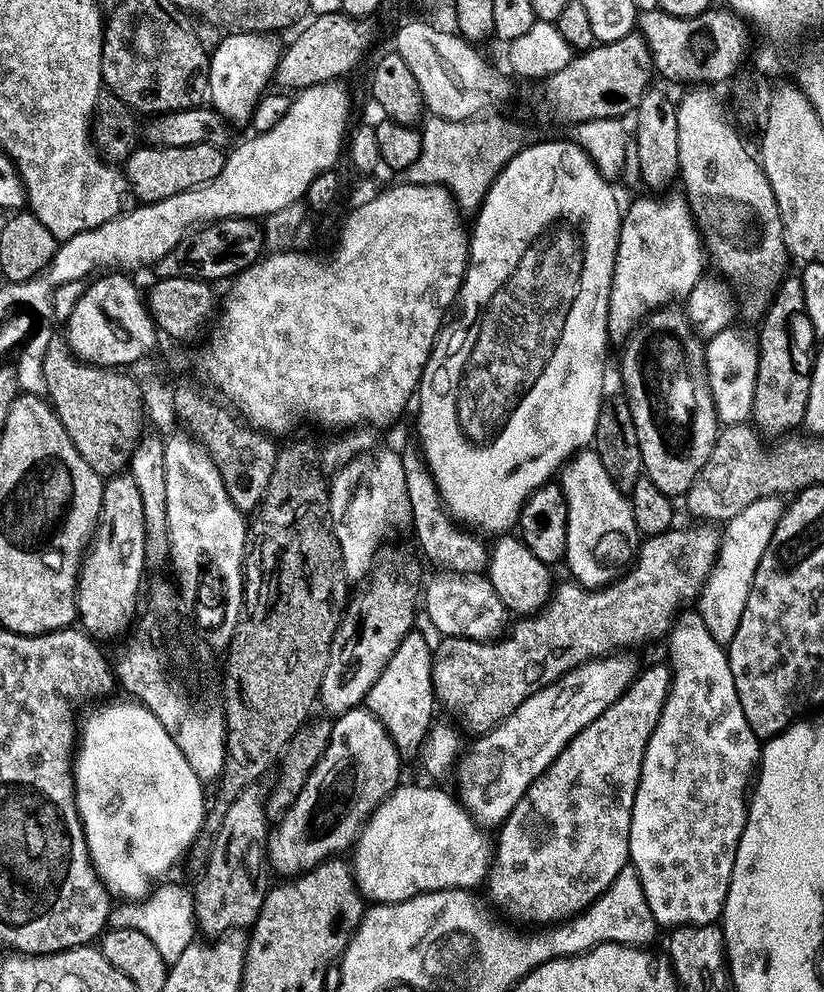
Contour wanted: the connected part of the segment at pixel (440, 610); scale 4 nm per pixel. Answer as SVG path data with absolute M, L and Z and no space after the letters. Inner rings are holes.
M437 573L426 588L426 600L422 606L431 624L449 639L466 639L487 643L499 639L507 629L510 612L506 609L489 577L472 577L459 574ZM508 620L508 621L507 621Z

